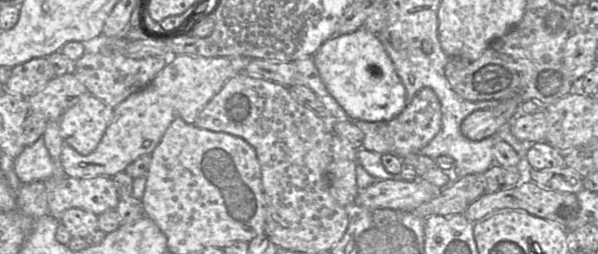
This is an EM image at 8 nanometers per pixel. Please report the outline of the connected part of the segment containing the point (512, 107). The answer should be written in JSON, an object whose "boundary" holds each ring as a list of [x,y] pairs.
{"boundary":[[[502,100],[490,110],[478,110],[463,119],[460,125],[461,134],[473,141],[495,136],[505,124],[518,115],[521,100]]]}

